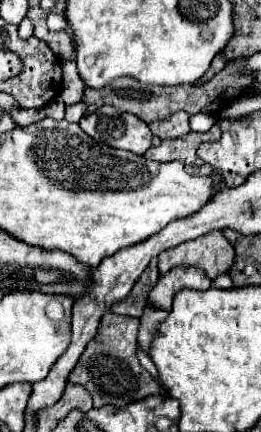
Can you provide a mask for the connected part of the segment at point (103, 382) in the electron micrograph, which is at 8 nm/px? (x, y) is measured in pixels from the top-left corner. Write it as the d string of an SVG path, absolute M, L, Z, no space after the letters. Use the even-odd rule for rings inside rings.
M107 312L101 318L97 338L89 342L89 346L85 348L77 366L73 368L69 382L85 386L89 390L89 394L93 398L93 408L101 408L107 404L121 408L121 406L127 406L131 402L143 400L147 396L161 394L161 386L139 364L139 358L137 358L137 326L139 326L137 318Z

